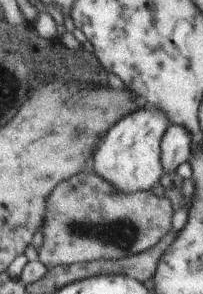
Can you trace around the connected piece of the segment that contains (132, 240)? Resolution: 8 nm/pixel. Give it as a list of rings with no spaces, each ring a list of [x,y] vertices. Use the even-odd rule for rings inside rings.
[[[89,171],[75,175],[71,180],[63,181],[54,193],[51,193],[47,205],[46,221],[43,226],[44,245],[39,251],[40,261],[49,269],[55,266],[75,265],[76,262],[87,264],[101,257],[132,257],[154,247],[157,241],[171,230],[173,207],[171,201],[156,188],[139,191],[135,195],[119,195],[119,193],[99,193],[99,189],[115,191],[115,187],[97,174],[89,175]]]

